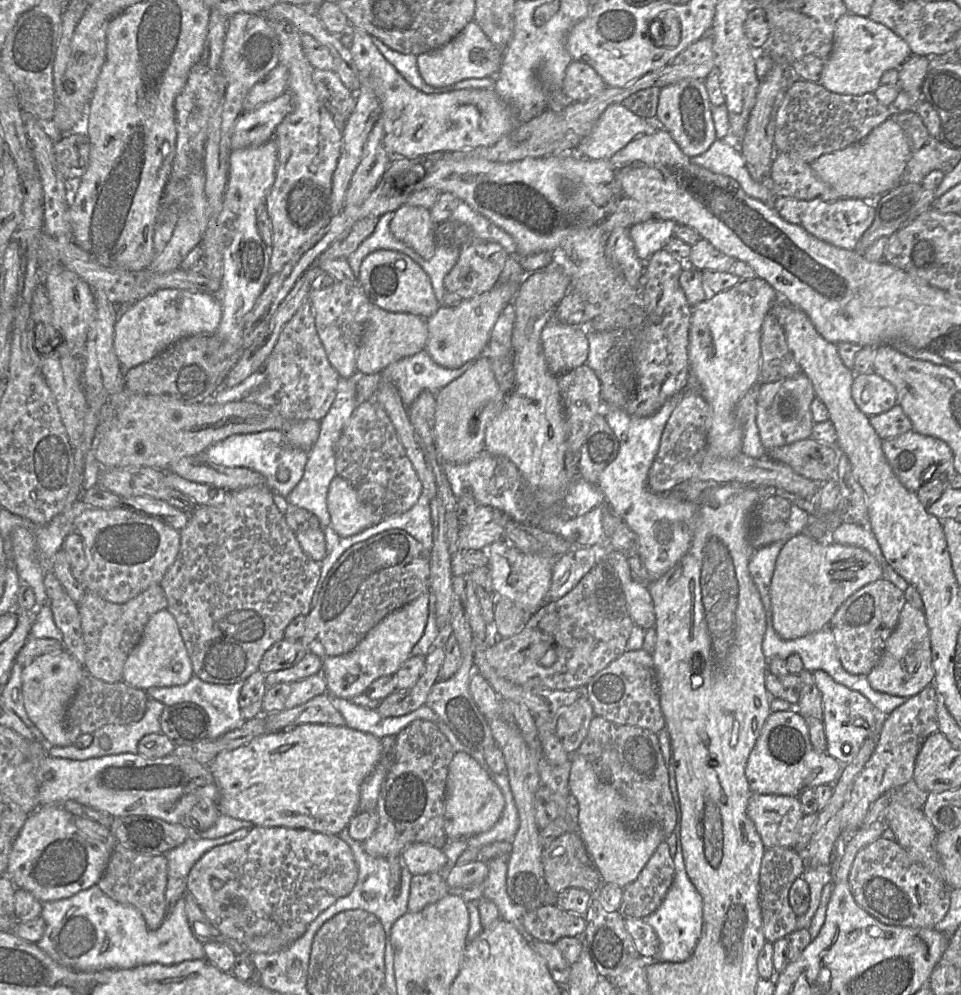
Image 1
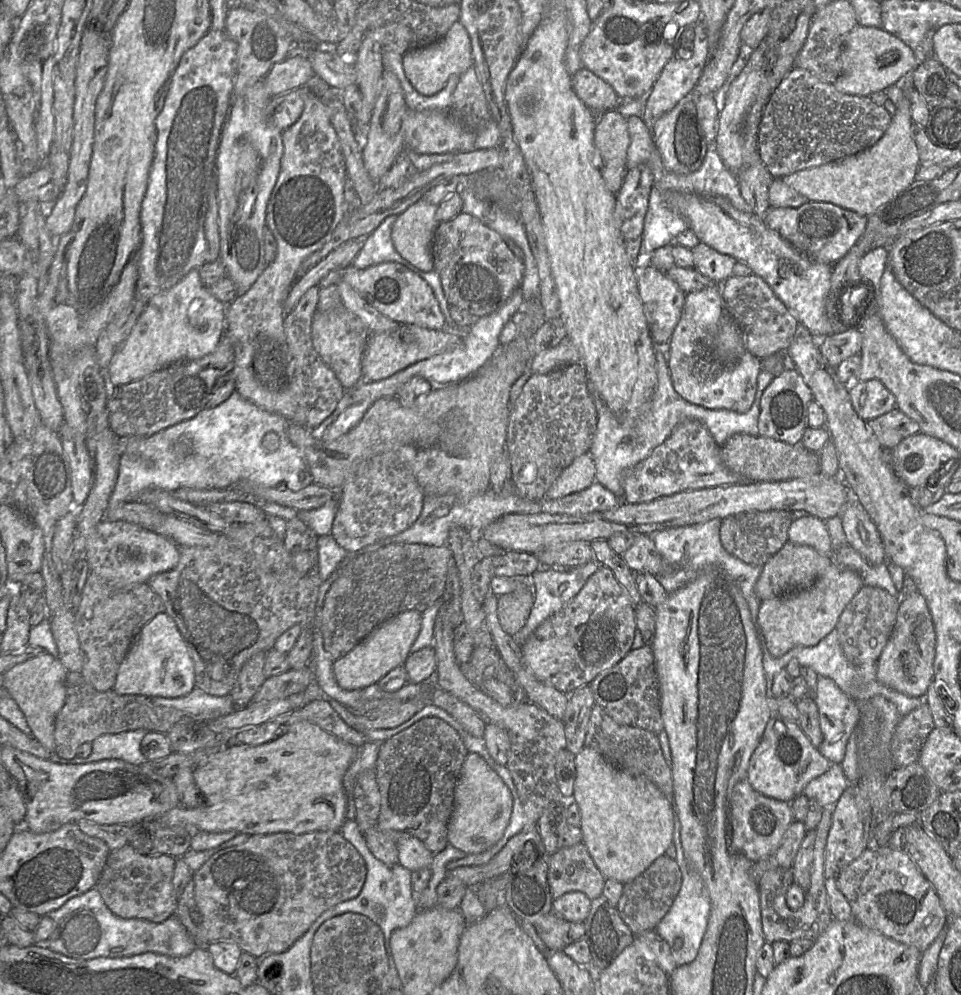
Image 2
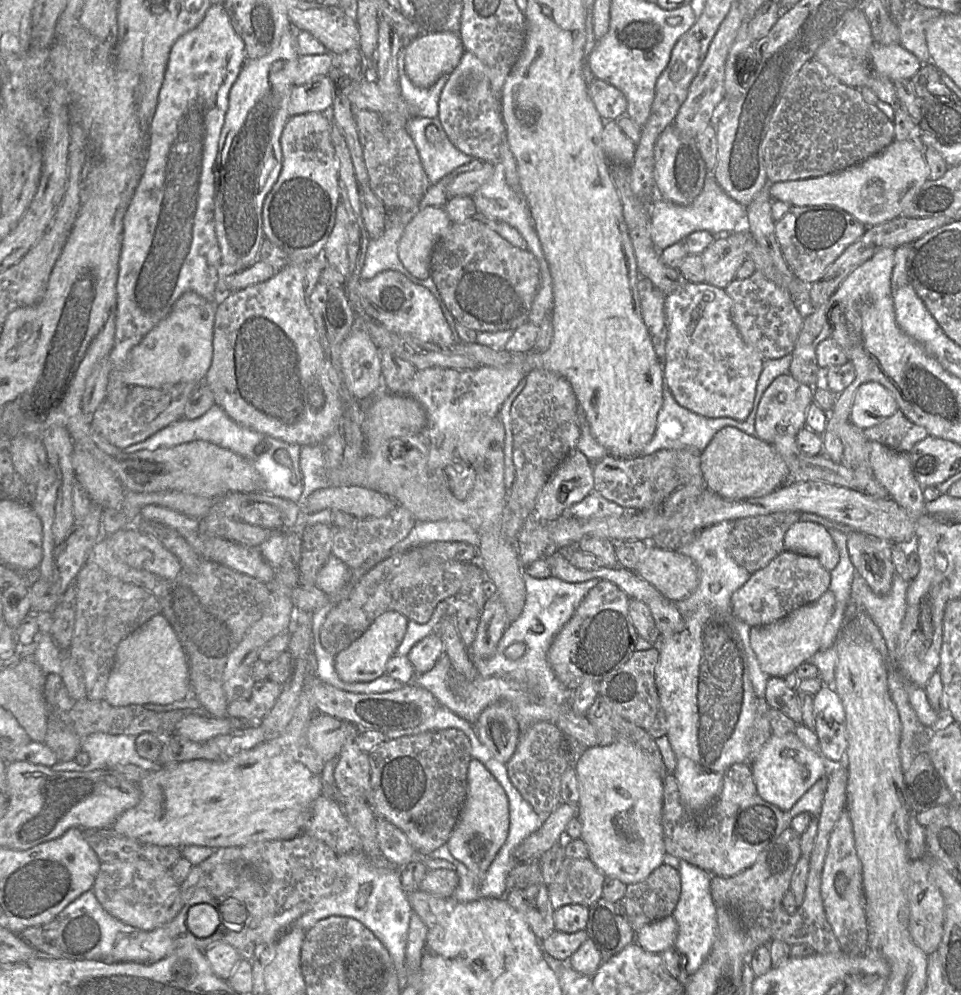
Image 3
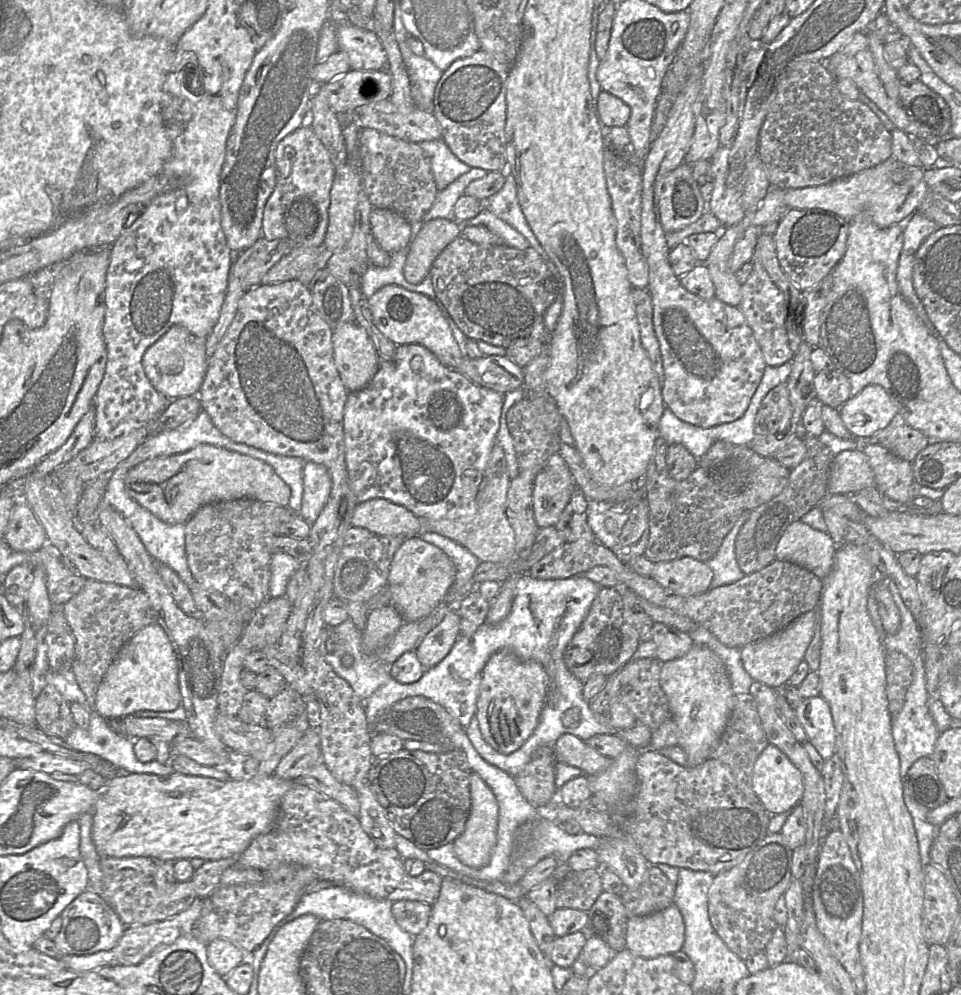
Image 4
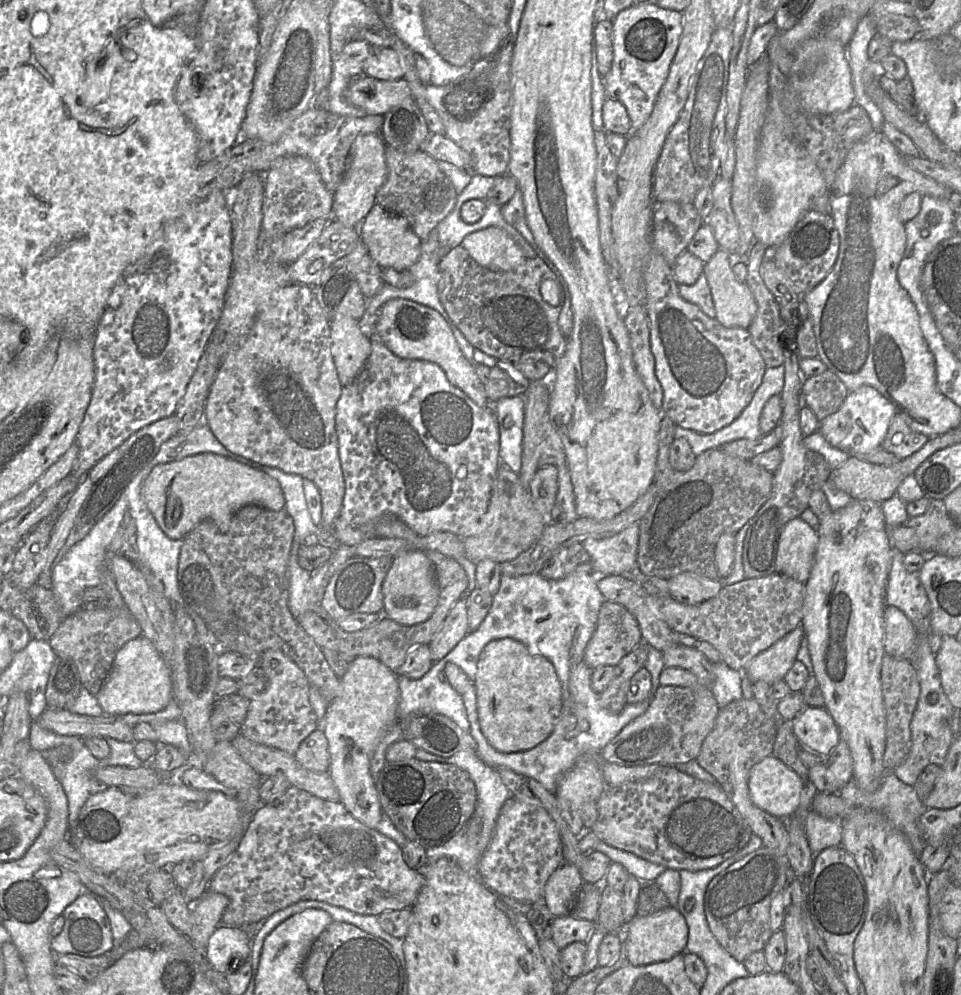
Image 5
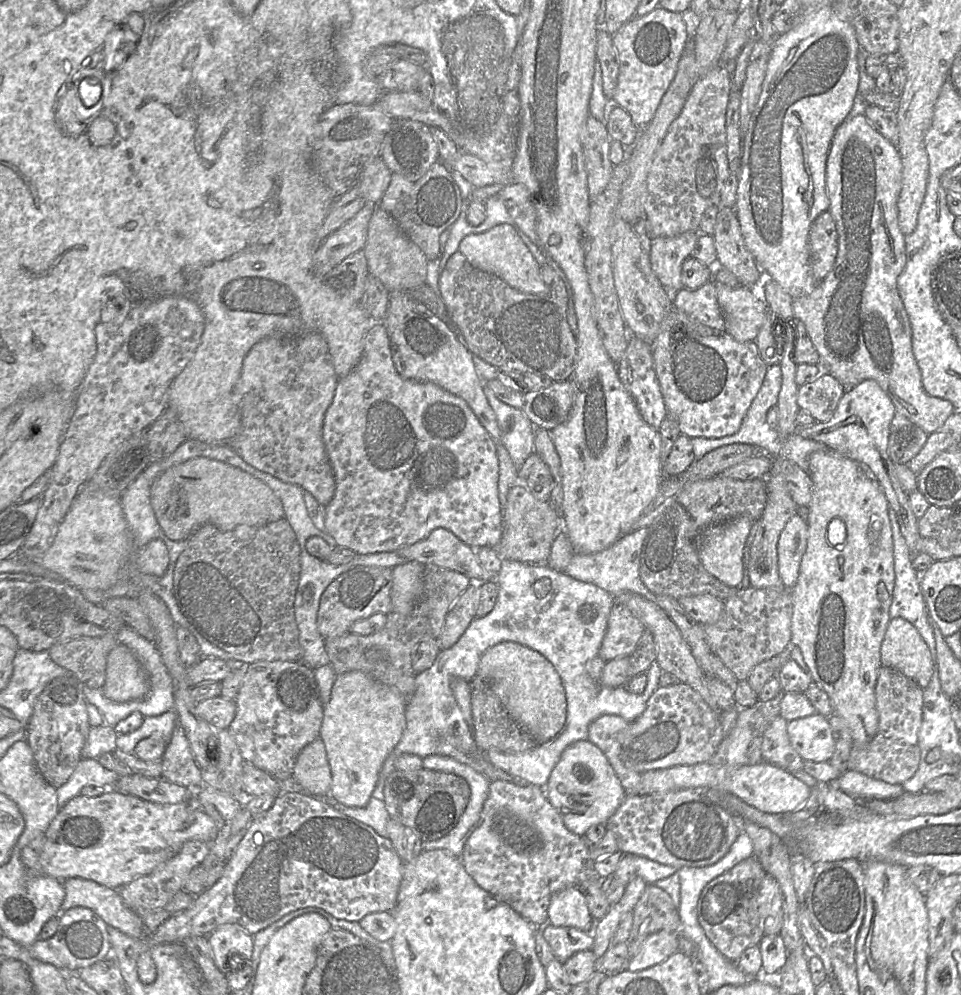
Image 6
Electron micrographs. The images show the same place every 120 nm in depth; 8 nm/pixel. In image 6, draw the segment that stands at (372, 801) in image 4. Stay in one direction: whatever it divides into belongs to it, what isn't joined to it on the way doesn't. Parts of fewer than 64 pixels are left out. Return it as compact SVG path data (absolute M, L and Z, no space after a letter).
M350 671L336 675L330 700L324 706L320 739L324 742L331 769L330 795L341 804L362 807L372 797L382 765L401 739L405 730L406 701L397 689L380 683L361 671Z

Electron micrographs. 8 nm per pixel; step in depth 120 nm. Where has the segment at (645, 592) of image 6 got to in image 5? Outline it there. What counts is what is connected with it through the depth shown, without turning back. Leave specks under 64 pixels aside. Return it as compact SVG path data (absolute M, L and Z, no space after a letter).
M636 522L611 537L582 542L590 555L593 572L598 577L632 573L635 579L639 534L640 523Z

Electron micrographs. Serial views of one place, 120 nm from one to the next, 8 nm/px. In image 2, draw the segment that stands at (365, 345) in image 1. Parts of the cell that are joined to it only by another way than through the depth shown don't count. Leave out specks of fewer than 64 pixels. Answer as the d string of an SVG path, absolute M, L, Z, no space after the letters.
M400 324L391 332L370 334L362 358L362 382L388 378L416 362L442 354L463 341L463 336L433 330L415 324Z

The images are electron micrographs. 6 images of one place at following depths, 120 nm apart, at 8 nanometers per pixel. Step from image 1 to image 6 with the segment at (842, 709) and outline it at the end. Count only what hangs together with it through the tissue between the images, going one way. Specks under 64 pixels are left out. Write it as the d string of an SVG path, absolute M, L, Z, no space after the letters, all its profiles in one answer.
M816 712L787 724L790 742L801 758L828 762L835 751L835 742L828 717Z

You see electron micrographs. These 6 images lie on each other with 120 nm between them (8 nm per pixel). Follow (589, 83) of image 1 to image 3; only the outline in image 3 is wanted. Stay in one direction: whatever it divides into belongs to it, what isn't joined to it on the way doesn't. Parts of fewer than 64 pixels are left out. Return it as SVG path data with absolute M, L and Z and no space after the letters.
M600 79L588 84L588 94L599 115L605 121L618 120L627 112L627 99L625 95Z

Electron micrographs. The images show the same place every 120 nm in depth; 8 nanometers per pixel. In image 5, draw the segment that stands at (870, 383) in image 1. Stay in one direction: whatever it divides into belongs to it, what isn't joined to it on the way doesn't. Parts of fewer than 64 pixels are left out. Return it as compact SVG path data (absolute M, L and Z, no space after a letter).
M863 385L849 392L836 412L819 421L818 432L838 449L851 455L863 454L882 445L889 424L895 414L896 408L892 402L874 387Z

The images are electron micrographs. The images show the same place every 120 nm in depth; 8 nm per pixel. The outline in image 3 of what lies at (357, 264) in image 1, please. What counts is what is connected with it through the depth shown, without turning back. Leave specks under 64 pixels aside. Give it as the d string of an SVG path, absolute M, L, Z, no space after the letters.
M389 211L384 233L377 239L370 239L365 262L361 271L362 280L370 280L377 274L393 270L402 273L411 281L410 272L404 267L398 255L398 246L410 216L415 211Z

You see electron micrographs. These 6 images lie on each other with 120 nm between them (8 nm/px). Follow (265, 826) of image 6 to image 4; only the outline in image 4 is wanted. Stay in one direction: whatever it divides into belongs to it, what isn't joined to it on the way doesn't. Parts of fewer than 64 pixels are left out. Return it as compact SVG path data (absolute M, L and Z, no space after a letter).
M293 781L290 789L283 796L276 822L273 828L252 840L248 848L237 857L237 865L245 869L257 869L261 872L274 869L281 864L296 863L310 868L318 880L331 881L353 891L377 899L413 900L433 905L439 895L443 877L431 870L419 876L407 874L404 859L396 848L380 848L363 830L358 817L347 811L335 800L307 785Z

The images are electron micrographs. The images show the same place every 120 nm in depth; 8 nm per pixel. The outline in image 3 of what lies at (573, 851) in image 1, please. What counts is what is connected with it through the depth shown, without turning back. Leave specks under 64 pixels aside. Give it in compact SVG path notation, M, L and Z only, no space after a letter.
M565 857L553 882L547 887L553 909L567 904L580 904L589 907L602 897L605 876L589 858L576 859Z

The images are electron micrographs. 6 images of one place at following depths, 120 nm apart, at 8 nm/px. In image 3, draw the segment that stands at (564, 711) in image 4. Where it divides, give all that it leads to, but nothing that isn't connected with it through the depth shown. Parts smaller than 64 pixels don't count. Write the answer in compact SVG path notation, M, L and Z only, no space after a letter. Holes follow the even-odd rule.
M524 571L524 581L526 587L526 601L520 616L509 623L498 642L496 651L487 659L480 659L472 656L473 664L478 672L476 679L469 681L462 674L458 673L446 653L443 653L435 666L428 672L415 673L409 685L423 687L429 691L440 705L446 707L459 717L475 725L480 713L489 705L497 701L505 701L510 704L516 714L520 734L523 734L528 727L539 721L548 721L556 724L563 704L572 700L573 691L566 688L555 676L547 660L547 653L551 643L562 627L569 621L576 608L583 600L590 589L598 584L600 579L590 579L584 582L570 583L561 580L553 575L547 578L531 577ZM515 644L525 645L524 653L511 659L506 655L506 649Z

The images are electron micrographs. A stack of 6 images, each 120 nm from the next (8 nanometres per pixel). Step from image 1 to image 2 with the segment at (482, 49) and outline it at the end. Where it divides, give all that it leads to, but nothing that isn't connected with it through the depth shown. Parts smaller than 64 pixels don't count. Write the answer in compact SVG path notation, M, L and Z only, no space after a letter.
M456 21L438 41L403 55L403 68L407 79L422 95L433 96L440 92L451 76L460 76L473 66L471 41L465 27Z

